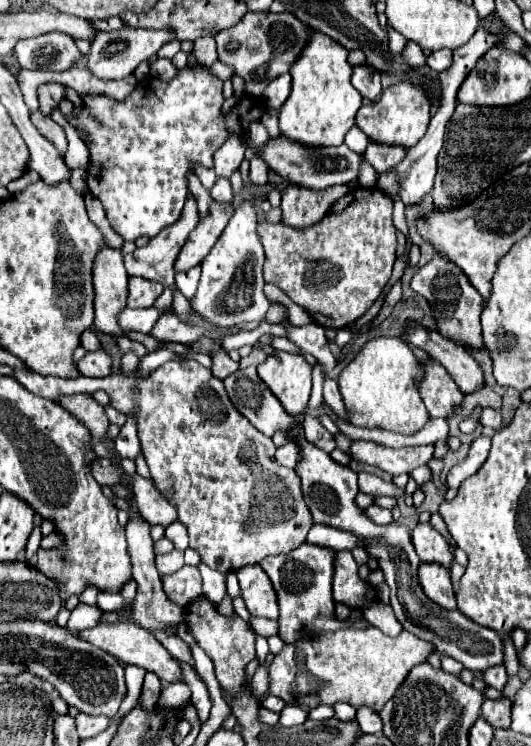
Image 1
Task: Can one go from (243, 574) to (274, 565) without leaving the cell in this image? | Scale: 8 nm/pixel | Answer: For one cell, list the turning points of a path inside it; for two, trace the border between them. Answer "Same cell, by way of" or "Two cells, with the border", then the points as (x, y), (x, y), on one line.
Two cells, with the border (260, 564), (265, 574), (271, 579), (278, 598), (280, 612), (278, 621)

